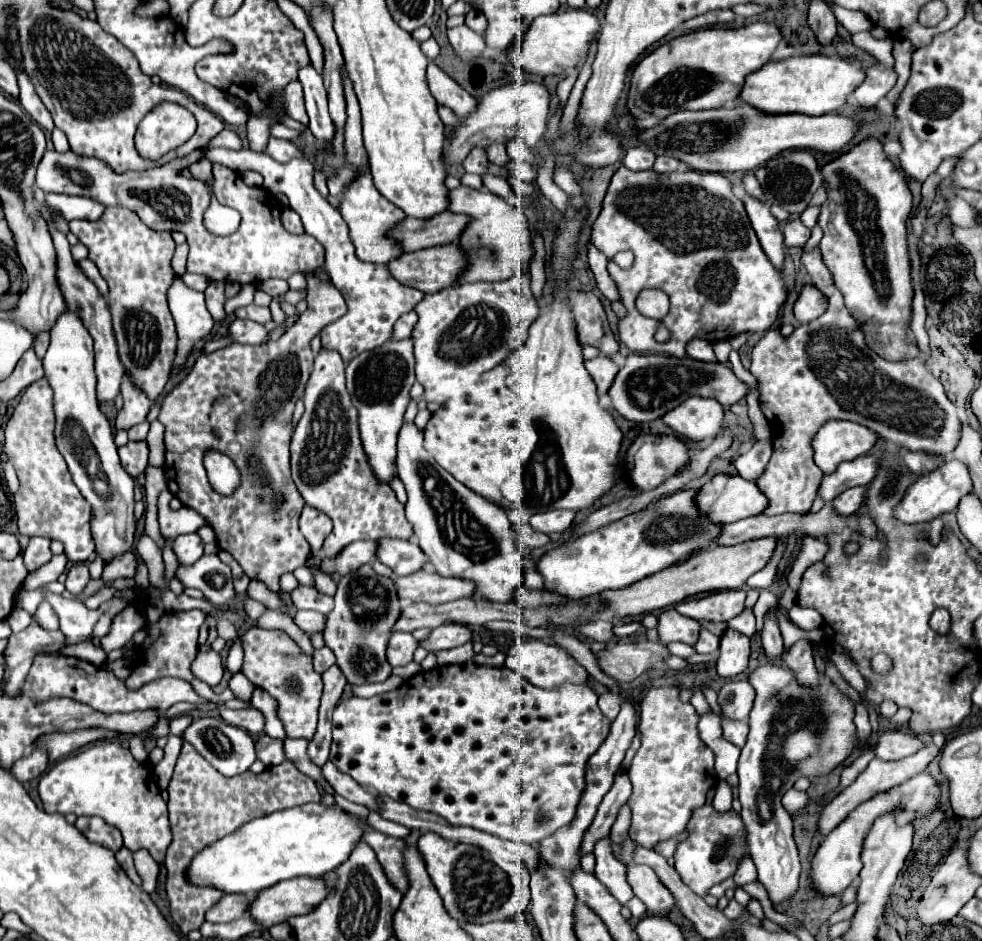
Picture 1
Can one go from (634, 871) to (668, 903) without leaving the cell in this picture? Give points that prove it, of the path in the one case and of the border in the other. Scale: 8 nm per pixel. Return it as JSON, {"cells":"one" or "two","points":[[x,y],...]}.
{"cells":"one","points":[[667,899]]}

